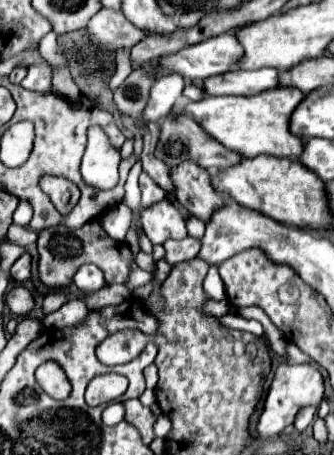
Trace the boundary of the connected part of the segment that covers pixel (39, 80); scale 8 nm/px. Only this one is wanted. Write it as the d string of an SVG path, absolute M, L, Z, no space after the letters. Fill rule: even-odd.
M40 61L28 69L28 75L22 81L22 87L28 91L48 93L52 91L52 69L46 61Z

